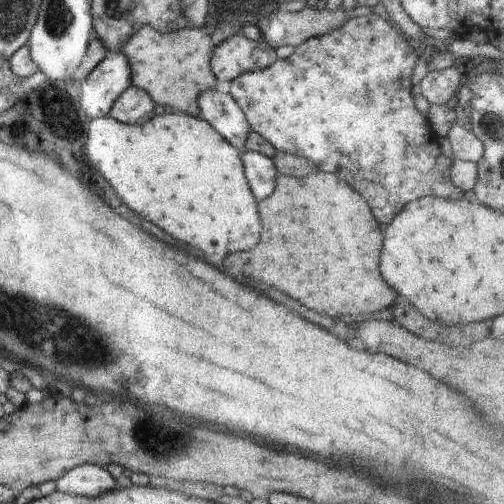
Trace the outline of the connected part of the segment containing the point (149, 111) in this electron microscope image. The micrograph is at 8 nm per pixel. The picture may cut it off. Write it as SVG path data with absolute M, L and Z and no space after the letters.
M131 84L116 99L109 116L127 125L144 124L155 115L155 105L145 90Z

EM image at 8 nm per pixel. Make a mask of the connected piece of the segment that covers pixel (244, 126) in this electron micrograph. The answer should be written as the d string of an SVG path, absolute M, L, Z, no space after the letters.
M208 89L198 97L199 117L208 121L225 141L243 151L251 126L230 93Z

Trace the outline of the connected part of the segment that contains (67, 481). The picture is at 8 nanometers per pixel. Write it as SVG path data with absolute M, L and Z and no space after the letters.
M84 463L72 467L57 480L57 490L74 496L97 497L117 488L117 479L105 467Z

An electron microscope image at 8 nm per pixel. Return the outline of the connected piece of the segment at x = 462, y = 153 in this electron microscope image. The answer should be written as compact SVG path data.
M460 122L452 125L447 137L452 145L454 159L477 163L482 158L485 151L483 142Z

